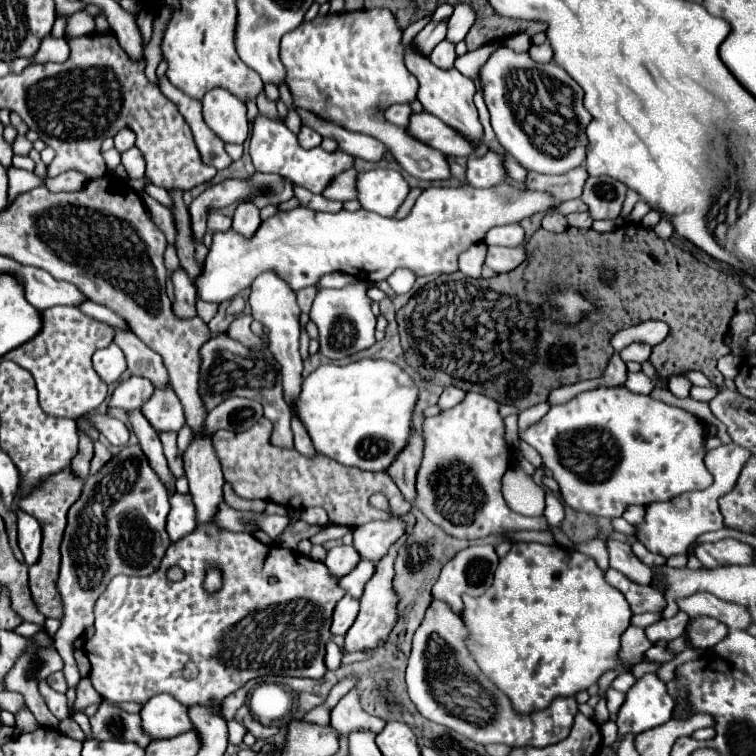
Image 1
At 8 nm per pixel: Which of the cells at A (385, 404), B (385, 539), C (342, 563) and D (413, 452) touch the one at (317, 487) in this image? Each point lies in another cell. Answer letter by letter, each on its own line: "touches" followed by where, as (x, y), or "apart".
A: touches (349, 465)
B: touches (377, 520)
C: apart
D: touches (397, 487)

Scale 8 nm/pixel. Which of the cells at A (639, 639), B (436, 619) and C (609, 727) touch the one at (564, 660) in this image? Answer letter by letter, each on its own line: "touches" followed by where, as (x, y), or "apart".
A: touches (620, 647)
B: touches (495, 684)
C: apart

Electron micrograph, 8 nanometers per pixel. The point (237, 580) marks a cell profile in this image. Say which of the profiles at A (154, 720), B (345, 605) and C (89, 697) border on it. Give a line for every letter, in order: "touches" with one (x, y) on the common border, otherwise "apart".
A: touches (171, 697)
B: touches (332, 615)
C: touches (95, 688)

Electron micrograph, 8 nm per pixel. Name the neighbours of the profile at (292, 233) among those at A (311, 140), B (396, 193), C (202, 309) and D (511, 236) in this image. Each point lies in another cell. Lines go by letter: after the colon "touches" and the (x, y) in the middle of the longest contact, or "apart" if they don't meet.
A: apart
B: touches (377, 213)
C: touches (207, 301)
D: touches (499, 225)

